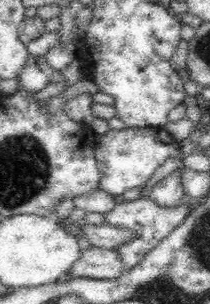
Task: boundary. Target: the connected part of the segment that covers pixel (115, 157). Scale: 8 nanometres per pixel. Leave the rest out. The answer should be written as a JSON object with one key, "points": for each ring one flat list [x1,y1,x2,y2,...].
{"points":[[165,127,109,129,94,138,94,157,100,172,99,187,108,194,124,195,127,191,143,186,159,166,167,160,177,158,183,161,185,153,177,141]]}

